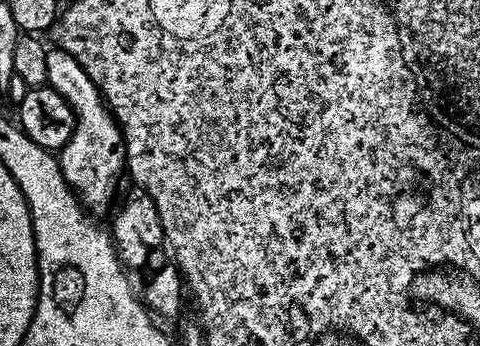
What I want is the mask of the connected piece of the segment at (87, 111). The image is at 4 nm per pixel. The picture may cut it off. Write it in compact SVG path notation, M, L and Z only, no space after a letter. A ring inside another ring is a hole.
M53 48L47 49L47 78L46 81L50 85L50 87L56 92L60 92L60 96L64 96L64 100L69 106L72 108L72 112L74 113L74 131L72 132L72 136L68 140L68 144L64 144L62 149L57 151L56 157L58 159L58 166L62 169L62 175L64 176L64 180L66 183L70 185L71 190L74 191L75 194L78 195L83 207L87 211L94 212L93 210L102 210L106 205L109 204L110 201L113 203L115 201L114 193L118 190L118 181L121 180L122 174L124 178L124 171L126 170L126 139L122 136L122 128L118 124L117 118L114 117L109 106L106 105L106 100L103 98L102 93L98 90L98 85L91 80L88 76L88 72L84 72L84 68L80 68L78 66L78 61L73 58L69 52L61 48Z

